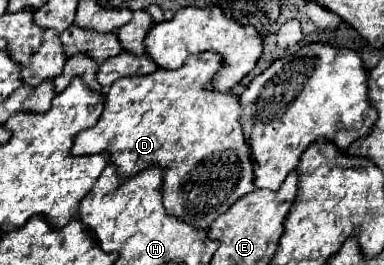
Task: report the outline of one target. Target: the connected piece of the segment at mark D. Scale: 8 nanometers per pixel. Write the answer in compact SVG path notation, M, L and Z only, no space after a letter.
M203 52L187 58L185 64L177 70L155 70L149 76L119 78L103 96L103 114L99 122L95 124L95 128L89 128L75 138L71 154L89 156L107 152L111 164L115 164L117 174L123 180L133 178L135 174L151 166L159 166L163 170L161 190L167 214L187 222L197 230L209 230L211 222L215 222L219 214L225 214L239 198L255 190L251 152L245 144L239 124L239 98L231 92L221 94L203 88L207 82L211 82L219 68L219 54Z

